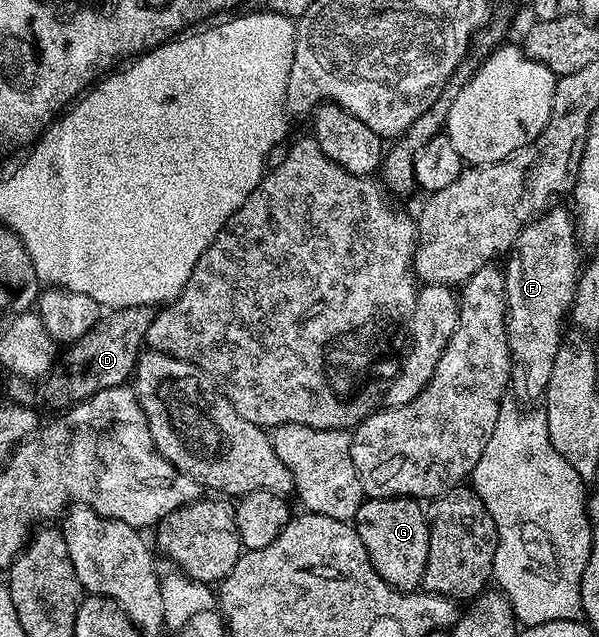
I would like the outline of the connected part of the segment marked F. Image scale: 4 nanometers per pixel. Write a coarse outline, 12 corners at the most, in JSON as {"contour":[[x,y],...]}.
{"contour":[[549,209],[507,256],[510,391],[548,390],[576,300],[577,224]]}

